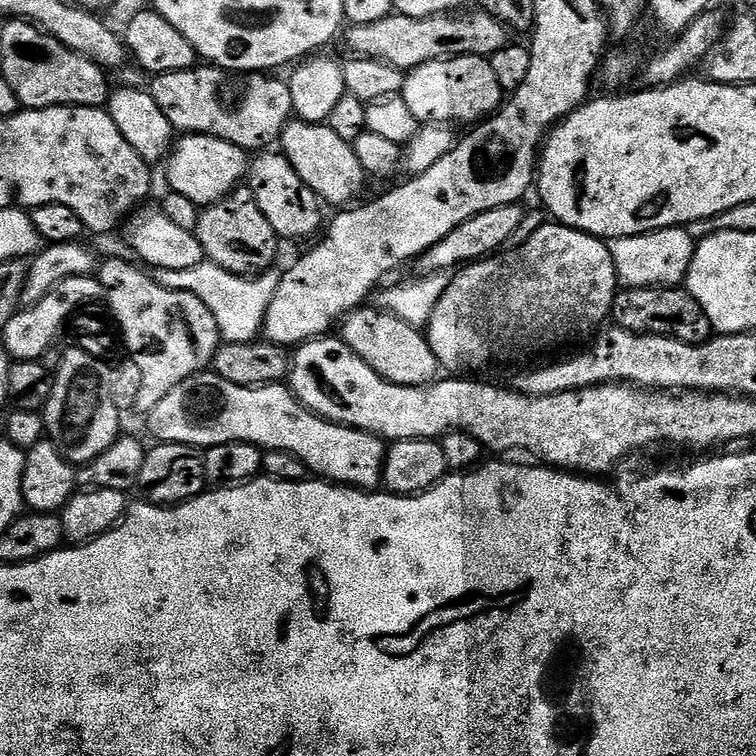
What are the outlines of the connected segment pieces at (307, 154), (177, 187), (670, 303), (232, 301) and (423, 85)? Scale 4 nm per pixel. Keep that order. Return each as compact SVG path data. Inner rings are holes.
M293 118L284 127L278 144L298 178L302 178L302 182L306 182L306 186L310 186L310 190L314 190L314 194L325 205L351 205L357 199L355 196L363 190L366 173L362 162L358 162L358 154L354 154L351 143L338 138L338 134L334 134L327 123L308 124L304 120Z
M184 134L179 139L175 141L166 160L169 184L167 187L182 194L182 198L190 198L190 202L197 206L216 204L231 196L241 181L247 177L250 171L250 156L243 148L230 142L222 142L222 138L213 136Z
M621 287L612 303L611 323L637 336L665 336L667 340L677 340L683 344L704 344L713 339L710 318L706 318L706 310L698 306L698 302L688 293L687 287L678 288L625 288Z
M203 260L186 269L162 269L153 271L153 276L160 285L168 289L182 289L192 292L214 315L218 322L221 339L228 344L248 344L257 339L263 329L266 310L273 301L274 294L280 284L279 273L269 270L256 277L235 275L226 271L216 263Z
M450 56L446 60L431 60L411 69L404 77L402 99L421 125L472 126L493 115L505 103L506 93L502 86L498 86L491 59L483 56Z

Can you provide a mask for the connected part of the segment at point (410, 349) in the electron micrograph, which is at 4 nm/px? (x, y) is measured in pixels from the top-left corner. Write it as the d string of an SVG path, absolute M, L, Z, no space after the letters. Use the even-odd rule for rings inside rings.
M361 306L348 313L339 321L338 336L350 350L354 350L354 354L358 354L358 358L362 358L362 362L366 362L366 366L370 366L370 370L391 384L420 388L423 384L435 384L441 375L441 362L434 350L430 350L427 335L375 306Z

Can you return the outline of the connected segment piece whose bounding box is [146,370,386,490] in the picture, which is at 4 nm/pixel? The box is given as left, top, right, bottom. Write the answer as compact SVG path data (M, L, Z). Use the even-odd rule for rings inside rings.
M215 371L195 372L190 378L178 382L154 410L146 413L148 428L152 431L152 440L161 444L189 444L192 448L207 450L226 442L246 442L254 447L270 452L290 452L304 463L305 469L317 477L329 482L347 484L354 488L376 490L381 487L384 474L386 444L372 432L363 432L357 428L347 428L341 424L332 424L316 416L309 408L302 407L291 388L283 383L262 384L258 388L238 386L226 382Z

